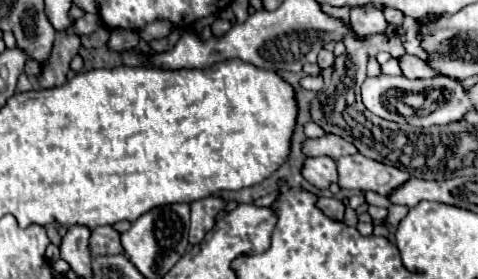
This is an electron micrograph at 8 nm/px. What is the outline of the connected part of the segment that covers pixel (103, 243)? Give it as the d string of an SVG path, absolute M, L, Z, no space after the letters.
M109 225L93 229L93 233L91 233L91 251L93 251L93 255L95 253L121 253L123 247L119 243L119 233Z

